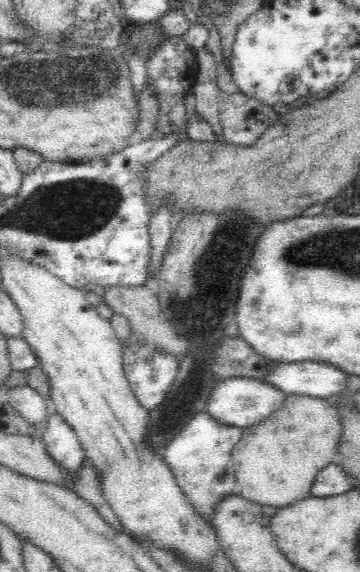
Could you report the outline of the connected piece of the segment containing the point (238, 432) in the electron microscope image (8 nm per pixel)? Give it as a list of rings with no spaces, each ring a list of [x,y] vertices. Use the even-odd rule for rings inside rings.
[[[208,411],[191,416],[191,420],[167,443],[163,457],[183,489],[187,501],[205,521],[211,522],[216,505],[225,496],[232,494],[236,484],[232,455],[235,446],[242,438],[244,429],[229,426],[215,420]]]

